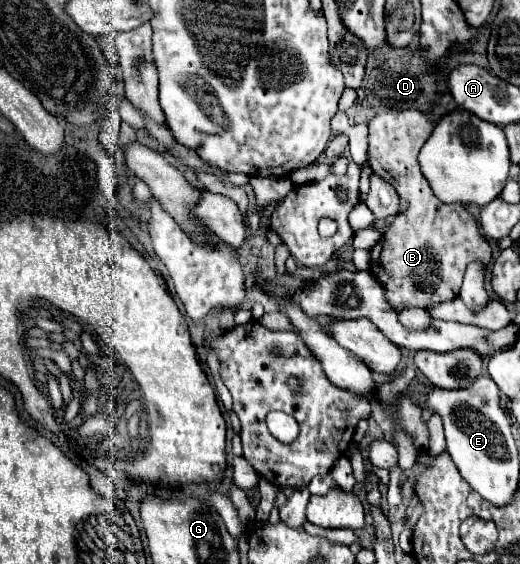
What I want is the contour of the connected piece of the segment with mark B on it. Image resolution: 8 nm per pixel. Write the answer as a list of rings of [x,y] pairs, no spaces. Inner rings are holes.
[[[401,110],[401,112],[383,112],[379,116],[373,116],[369,122],[369,166],[371,170],[381,176],[385,182],[389,182],[401,198],[409,202],[409,208],[393,218],[393,222],[385,228],[383,240],[375,246],[377,248],[377,264],[375,264],[375,248],[371,250],[371,272],[379,278],[379,282],[387,290],[387,300],[393,308],[401,310],[405,304],[419,306],[419,308],[431,308],[437,302],[451,300],[459,294],[463,274],[469,262],[481,260],[487,264],[491,260],[491,244],[489,240],[479,232],[475,216],[471,216],[463,204],[447,204],[441,202],[435,192],[431,192],[431,186],[427,184],[427,178],[423,176],[419,168],[419,150],[425,144],[427,136],[433,130],[433,124],[427,120],[425,114],[417,110]]]

